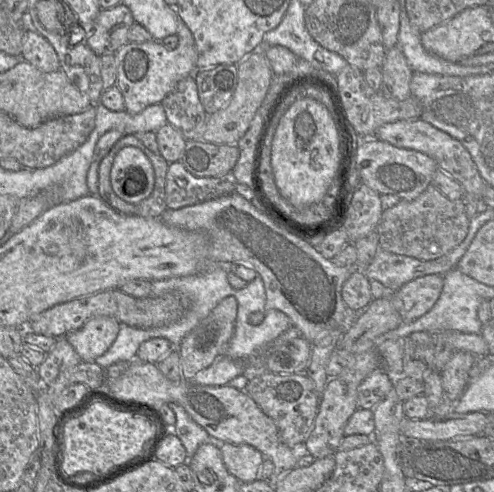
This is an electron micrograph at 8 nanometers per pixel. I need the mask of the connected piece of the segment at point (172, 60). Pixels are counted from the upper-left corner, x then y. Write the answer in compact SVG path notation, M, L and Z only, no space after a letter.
M180 18L177 36L179 43L173 50L167 49L160 41L150 40L143 43L127 43L114 53L118 71L116 85L124 97L125 111L128 113L136 114L152 104L161 103L164 97L174 89L179 81L187 76L194 75L197 70L195 41L191 31Z

